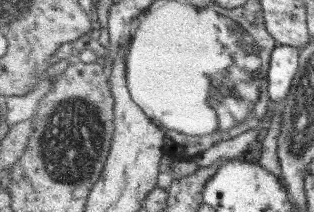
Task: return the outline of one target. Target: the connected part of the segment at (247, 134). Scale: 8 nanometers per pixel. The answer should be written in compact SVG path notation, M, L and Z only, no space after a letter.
M255 128L243 131L233 139L223 140L211 146L208 150L202 152L192 158L200 167L211 167L222 165L229 161L233 161L243 155L249 145L253 143L256 134Z

